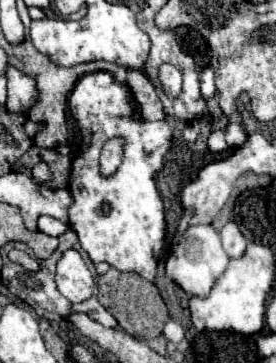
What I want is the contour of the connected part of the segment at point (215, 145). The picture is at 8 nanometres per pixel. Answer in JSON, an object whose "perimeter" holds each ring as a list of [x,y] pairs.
{"perimeter":[[[223,129],[211,131],[211,135],[207,137],[207,147],[209,147],[209,151],[213,151],[213,153],[223,153],[223,151],[227,151],[225,131],[223,131]]]}

